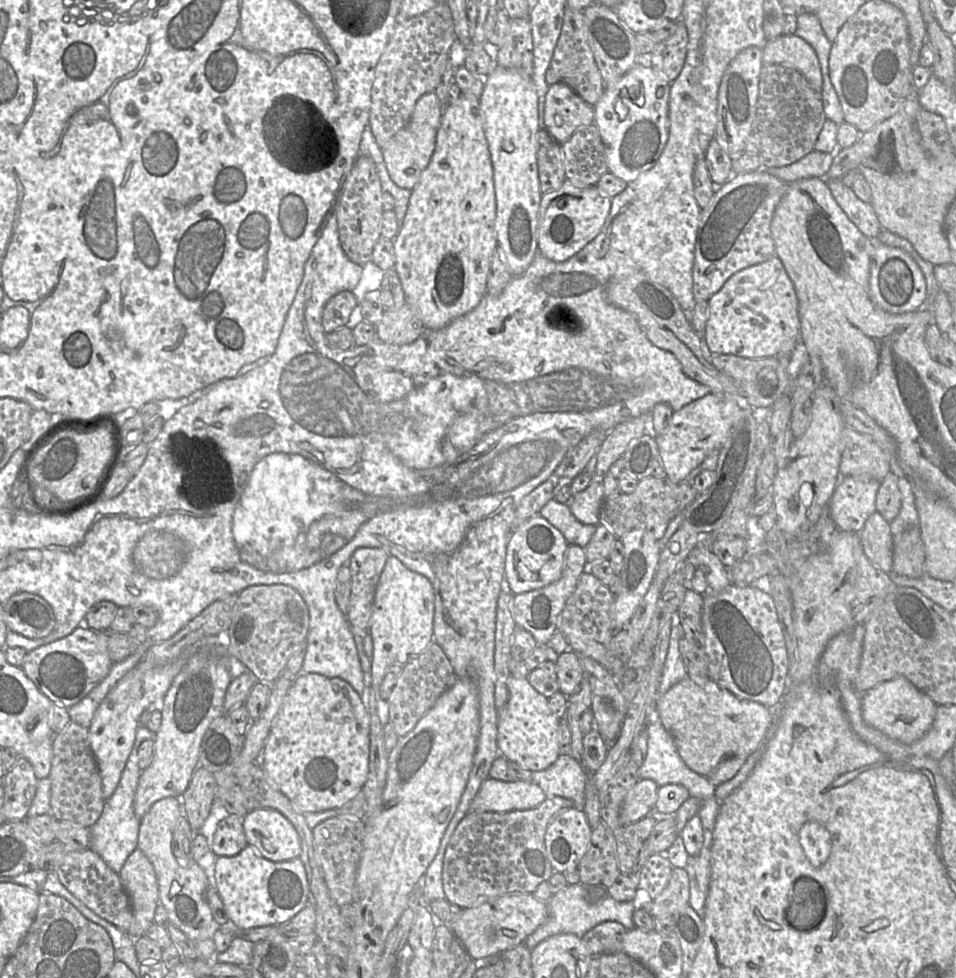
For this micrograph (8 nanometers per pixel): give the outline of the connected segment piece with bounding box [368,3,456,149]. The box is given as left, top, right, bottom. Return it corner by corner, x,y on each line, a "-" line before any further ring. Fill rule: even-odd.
438,3
429,11
397,24
375,70
368,126
382,149
410,121
420,97
434,92
456,40
450,8

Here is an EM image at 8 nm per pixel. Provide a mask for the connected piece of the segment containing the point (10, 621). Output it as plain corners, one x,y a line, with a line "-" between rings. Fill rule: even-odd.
28,592
11,596
3,604
3,615
9,631
29,639
48,636
55,625
51,606
42,597

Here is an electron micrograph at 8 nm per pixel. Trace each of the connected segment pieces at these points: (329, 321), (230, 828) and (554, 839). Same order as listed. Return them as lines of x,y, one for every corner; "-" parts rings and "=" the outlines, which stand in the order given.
341,291
330,298
322,312
322,325
325,333
345,326
358,302
352,291
=
229,814
214,832
211,851
219,857
235,856
247,845
241,817
=
574,806
552,819
545,833
545,848
555,872
577,870
589,848
592,830
584,811

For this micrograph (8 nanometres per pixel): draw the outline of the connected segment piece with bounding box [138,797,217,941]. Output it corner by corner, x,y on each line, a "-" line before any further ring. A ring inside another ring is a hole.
167,797
155,802
140,819
138,848
154,867
159,903
167,910
168,922
179,928
189,939
199,941
212,938
214,924
217,923
206,897
209,882
204,870
191,858
188,867
180,866
172,852
173,832
182,815
179,798

